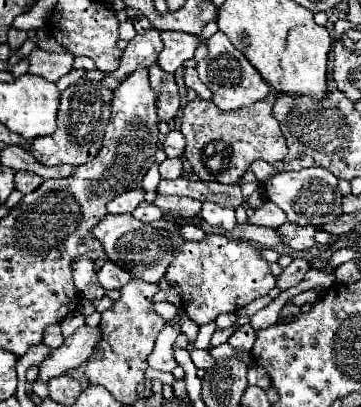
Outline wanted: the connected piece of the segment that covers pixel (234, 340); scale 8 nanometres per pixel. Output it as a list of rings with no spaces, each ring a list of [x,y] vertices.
[[[245,324],[241,326],[231,338],[229,338],[229,344],[237,350],[251,350],[253,348],[253,342],[255,342],[255,330],[251,328],[251,324]]]

